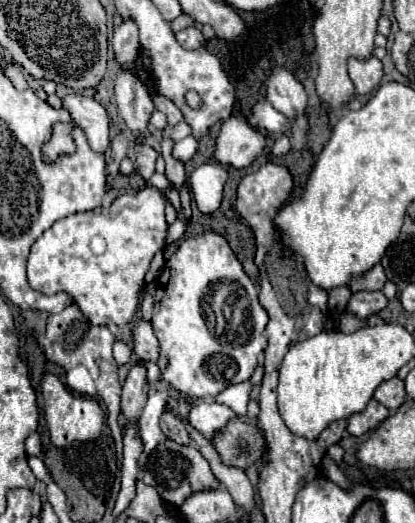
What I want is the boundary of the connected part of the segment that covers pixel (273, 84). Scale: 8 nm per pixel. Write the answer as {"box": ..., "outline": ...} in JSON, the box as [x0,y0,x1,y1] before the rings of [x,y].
{"box":[266,68,308,120],"outline":[[[274,68],[266,80],[266,100],[288,120],[296,120],[298,114],[304,114],[308,104],[304,86],[284,68]]]}

